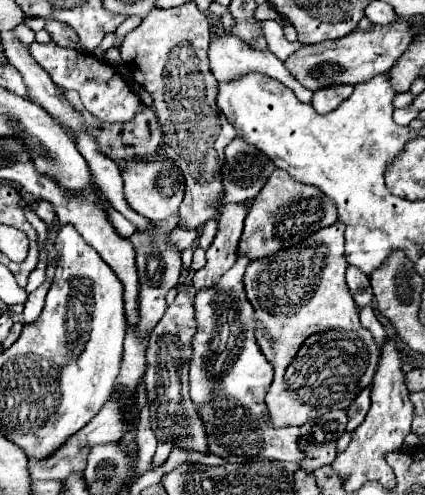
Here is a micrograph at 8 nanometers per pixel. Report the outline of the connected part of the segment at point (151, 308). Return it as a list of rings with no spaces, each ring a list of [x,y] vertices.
[[[171,214],[165,220],[151,222],[151,226],[145,232],[135,232],[129,238],[133,242],[133,246],[135,246],[135,252],[137,252],[137,270],[139,270],[139,282],[141,282],[141,292],[139,292],[139,326],[137,326],[139,334],[145,334],[145,332],[155,328],[155,322],[159,322],[159,318],[167,310],[167,304],[165,304],[167,292],[179,284],[179,274],[183,270],[181,252],[175,250],[169,244],[169,234],[175,228],[179,228],[179,220],[181,220],[179,214]]]

